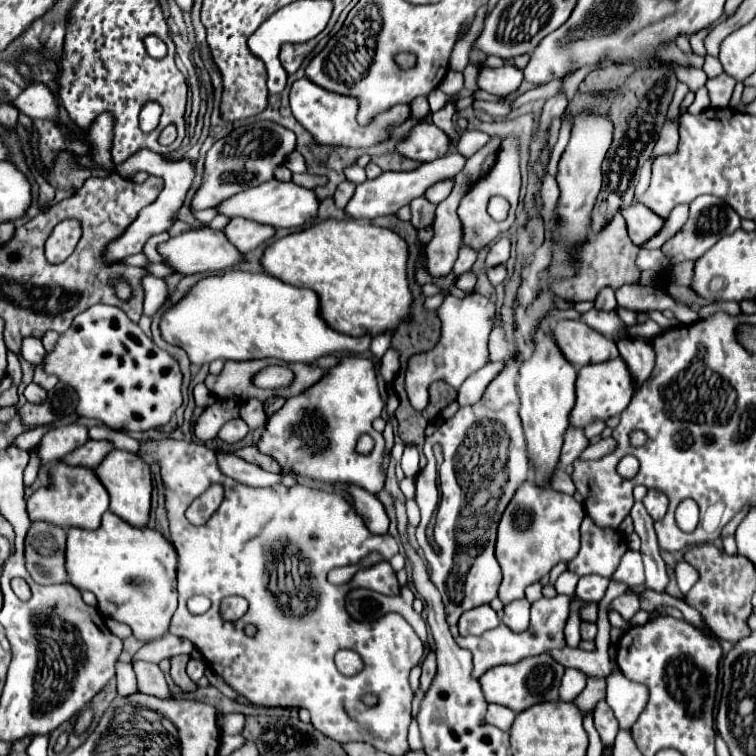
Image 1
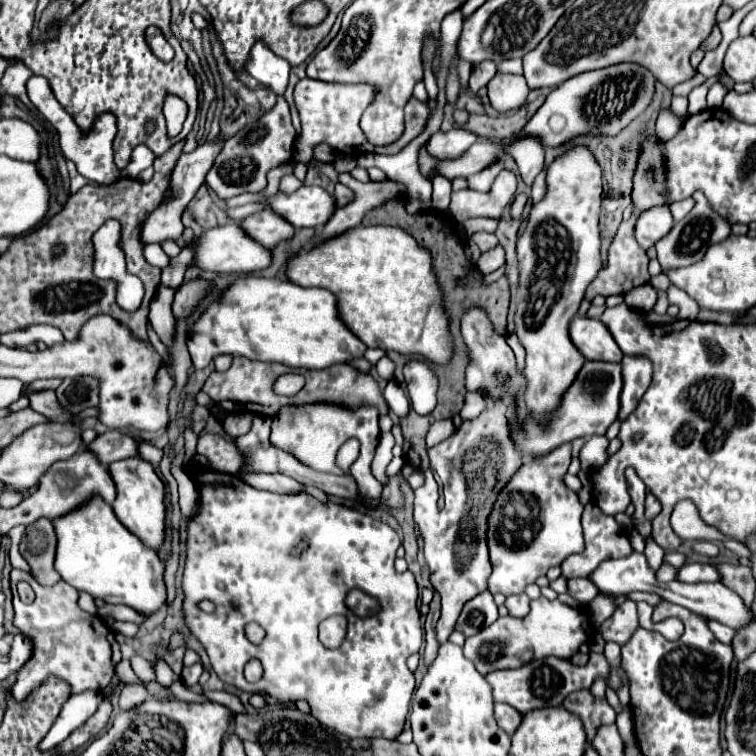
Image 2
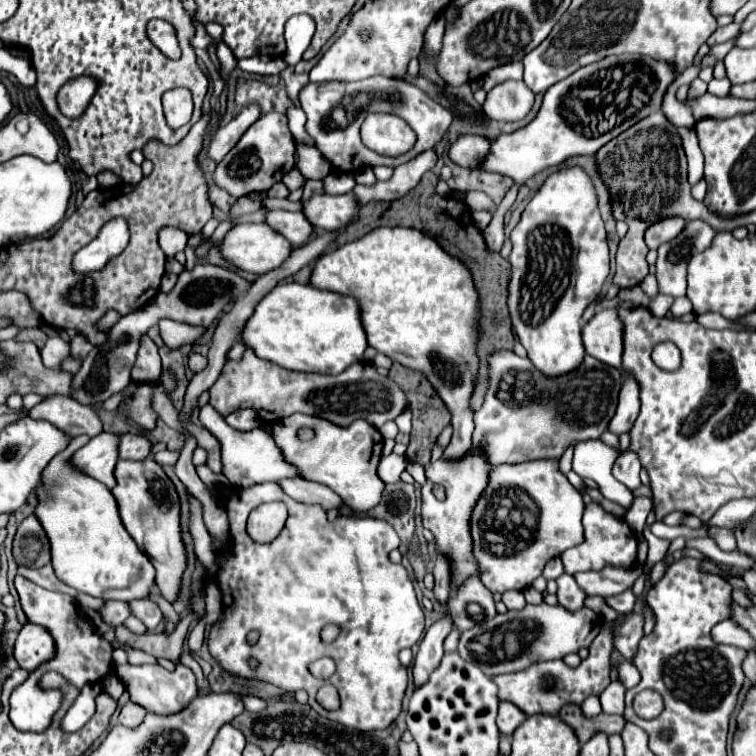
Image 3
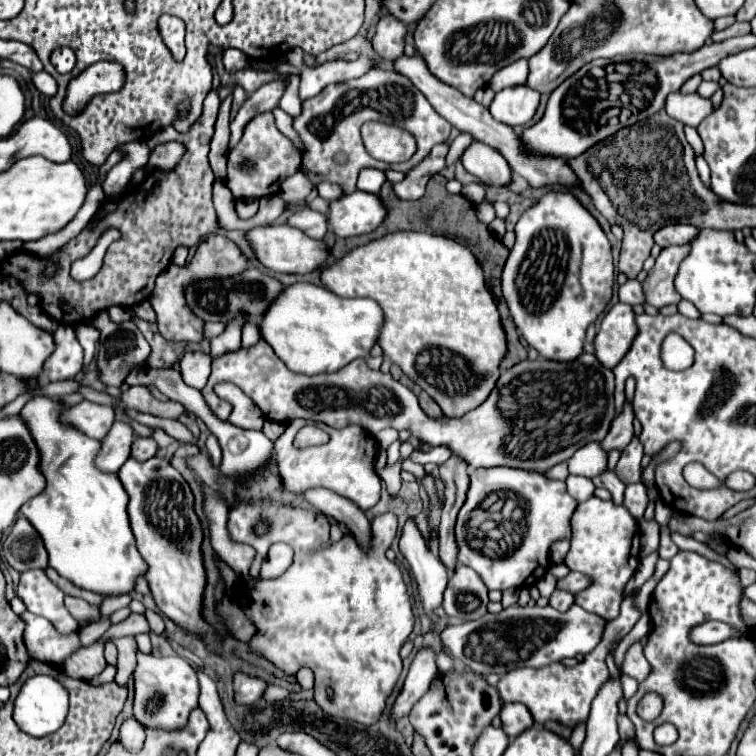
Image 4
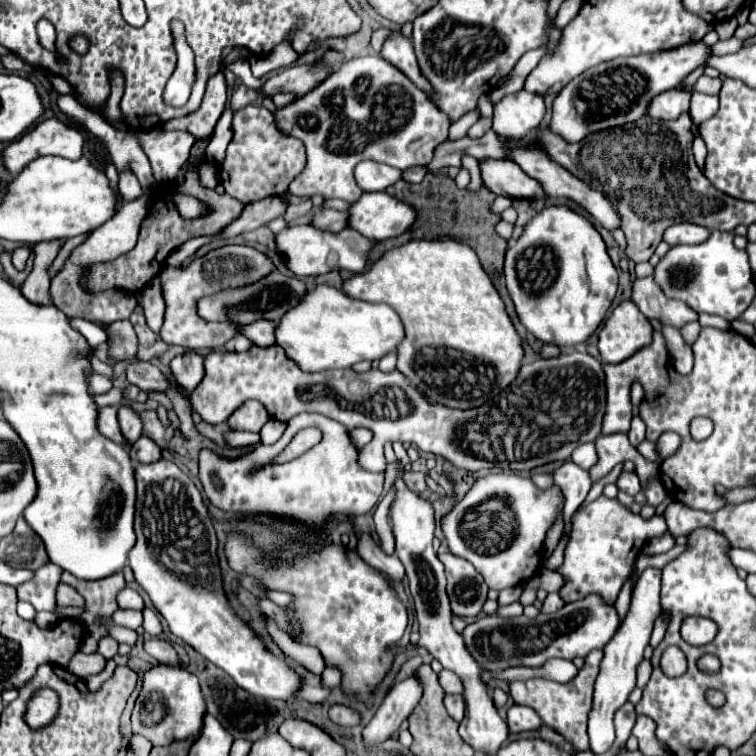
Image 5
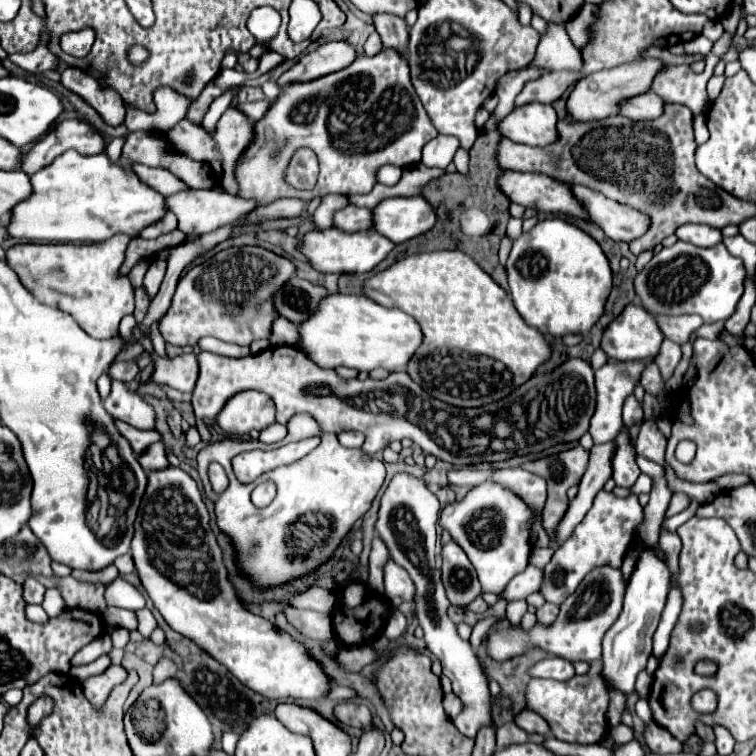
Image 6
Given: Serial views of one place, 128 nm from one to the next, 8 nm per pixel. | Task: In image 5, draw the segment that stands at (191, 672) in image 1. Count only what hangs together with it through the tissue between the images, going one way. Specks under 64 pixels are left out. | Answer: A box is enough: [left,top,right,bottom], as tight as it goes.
[109,625,204,746]

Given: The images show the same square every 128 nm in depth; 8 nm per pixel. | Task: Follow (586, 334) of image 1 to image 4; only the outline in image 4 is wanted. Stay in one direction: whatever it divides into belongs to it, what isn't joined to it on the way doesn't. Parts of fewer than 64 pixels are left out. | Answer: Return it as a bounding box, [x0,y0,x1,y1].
[594,304,636,368]

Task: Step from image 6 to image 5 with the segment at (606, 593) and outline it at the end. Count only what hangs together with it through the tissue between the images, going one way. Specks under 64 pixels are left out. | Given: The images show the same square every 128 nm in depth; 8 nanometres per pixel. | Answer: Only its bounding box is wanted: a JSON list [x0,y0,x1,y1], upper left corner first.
[462,596,620,672]

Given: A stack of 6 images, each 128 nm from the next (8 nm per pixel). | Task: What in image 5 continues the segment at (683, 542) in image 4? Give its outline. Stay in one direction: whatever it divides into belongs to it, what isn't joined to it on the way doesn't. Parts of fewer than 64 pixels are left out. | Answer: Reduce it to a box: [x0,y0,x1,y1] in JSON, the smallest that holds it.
[558,494,666,604]

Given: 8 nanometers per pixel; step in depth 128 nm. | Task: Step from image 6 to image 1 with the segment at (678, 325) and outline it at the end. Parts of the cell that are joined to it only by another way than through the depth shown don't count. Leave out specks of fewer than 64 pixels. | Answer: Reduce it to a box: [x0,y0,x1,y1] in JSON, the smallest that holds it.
[662,196,740,264]

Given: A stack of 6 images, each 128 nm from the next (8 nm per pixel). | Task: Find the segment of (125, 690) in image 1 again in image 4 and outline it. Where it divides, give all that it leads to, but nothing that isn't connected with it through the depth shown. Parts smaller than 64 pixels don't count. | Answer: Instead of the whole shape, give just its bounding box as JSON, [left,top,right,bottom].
[120,718,144,752]

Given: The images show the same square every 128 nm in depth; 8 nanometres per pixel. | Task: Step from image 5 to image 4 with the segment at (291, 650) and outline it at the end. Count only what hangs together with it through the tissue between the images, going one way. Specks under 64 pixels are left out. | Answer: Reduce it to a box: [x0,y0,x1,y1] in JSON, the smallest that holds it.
[296,666,314,690]

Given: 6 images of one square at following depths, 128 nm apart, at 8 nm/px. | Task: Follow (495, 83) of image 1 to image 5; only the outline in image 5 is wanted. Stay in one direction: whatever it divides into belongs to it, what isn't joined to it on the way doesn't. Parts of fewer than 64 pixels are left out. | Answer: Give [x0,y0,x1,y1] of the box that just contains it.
[492,90,546,140]

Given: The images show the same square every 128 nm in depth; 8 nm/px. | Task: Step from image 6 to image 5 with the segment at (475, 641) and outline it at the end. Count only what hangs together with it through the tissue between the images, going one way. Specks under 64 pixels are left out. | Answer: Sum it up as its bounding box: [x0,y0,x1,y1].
[498,602,523,618]

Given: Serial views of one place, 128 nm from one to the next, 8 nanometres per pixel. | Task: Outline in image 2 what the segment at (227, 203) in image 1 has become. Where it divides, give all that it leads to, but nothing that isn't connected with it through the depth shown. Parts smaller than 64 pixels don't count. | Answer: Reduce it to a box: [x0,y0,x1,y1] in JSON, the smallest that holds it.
[264,186,336,228]

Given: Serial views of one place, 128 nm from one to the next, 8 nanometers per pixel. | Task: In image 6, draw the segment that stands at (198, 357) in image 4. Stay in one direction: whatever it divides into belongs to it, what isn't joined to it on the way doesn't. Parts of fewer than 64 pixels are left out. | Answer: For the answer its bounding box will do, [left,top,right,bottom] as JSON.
[154,354,198,392]

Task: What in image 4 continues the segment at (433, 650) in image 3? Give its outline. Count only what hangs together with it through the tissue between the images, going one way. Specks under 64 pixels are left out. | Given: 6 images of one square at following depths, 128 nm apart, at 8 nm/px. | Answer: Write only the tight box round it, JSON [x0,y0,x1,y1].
[390,648,438,722]

